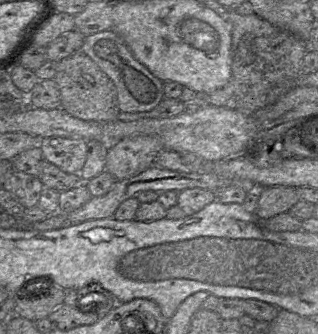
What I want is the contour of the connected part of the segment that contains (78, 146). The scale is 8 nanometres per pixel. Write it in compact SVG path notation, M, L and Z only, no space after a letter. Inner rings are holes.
M52 137L39 140L43 160L68 174L80 174L86 162L86 143L81 139Z

